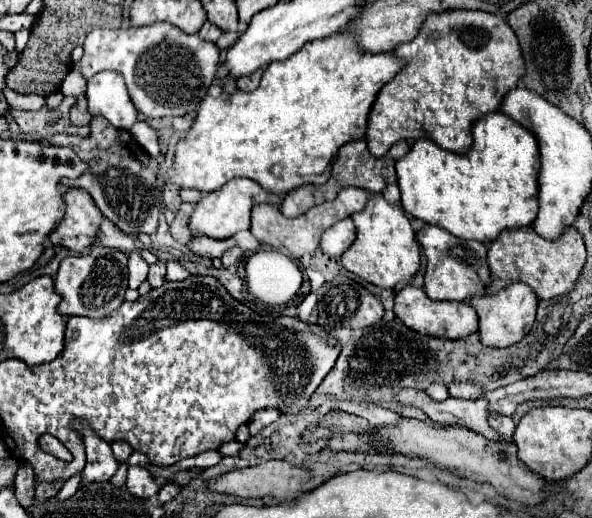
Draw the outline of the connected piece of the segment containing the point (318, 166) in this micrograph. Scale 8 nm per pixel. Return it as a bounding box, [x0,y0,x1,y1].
[166,34,402,194]

